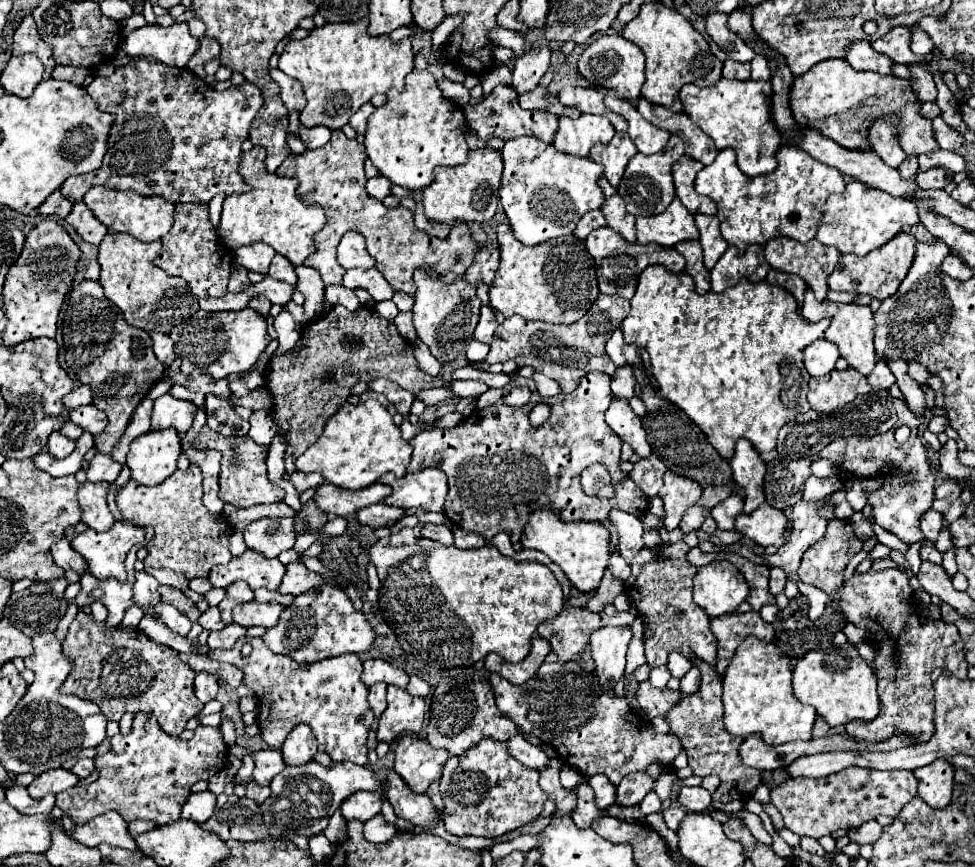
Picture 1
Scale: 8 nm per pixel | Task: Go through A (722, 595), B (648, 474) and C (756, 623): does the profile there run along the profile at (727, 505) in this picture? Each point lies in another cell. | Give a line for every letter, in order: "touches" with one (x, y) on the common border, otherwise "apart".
A: apart
B: apart
C: apart

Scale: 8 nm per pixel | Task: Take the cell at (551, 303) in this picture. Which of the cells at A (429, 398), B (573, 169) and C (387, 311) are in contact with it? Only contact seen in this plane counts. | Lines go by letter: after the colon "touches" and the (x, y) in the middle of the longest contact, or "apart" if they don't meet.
A: apart
B: touches (539, 243)
C: apart

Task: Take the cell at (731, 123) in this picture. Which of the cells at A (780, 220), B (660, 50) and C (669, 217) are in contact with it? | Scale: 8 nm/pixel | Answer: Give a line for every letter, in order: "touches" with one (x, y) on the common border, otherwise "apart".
A: touches (745, 173)
B: touches (698, 87)
C: apart

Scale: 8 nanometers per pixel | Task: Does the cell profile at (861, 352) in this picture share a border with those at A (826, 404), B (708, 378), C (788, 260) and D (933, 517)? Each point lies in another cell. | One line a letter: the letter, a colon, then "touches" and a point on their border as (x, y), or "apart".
A: touches (856, 369)
B: touches (815, 322)
C: touches (814, 295)
D: apart

